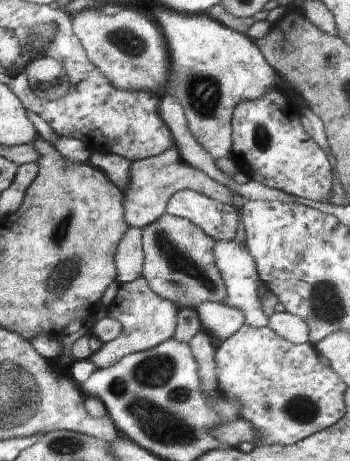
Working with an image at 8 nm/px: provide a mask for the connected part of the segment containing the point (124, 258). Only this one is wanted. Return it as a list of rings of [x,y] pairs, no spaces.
[[[128,226],[126,234],[122,236],[120,244],[114,252],[114,266],[116,266],[117,281],[120,284],[132,282],[143,276],[143,246],[142,231],[136,226]]]

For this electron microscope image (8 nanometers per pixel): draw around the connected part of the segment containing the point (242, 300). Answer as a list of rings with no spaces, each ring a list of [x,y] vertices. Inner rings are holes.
[[[236,238],[226,241],[216,241],[214,244],[214,258],[216,258],[216,266],[220,270],[224,286],[226,286],[226,304],[232,304],[234,308],[240,308],[244,312],[245,324],[248,326],[267,327],[270,324],[269,317],[264,315],[261,308],[260,284],[262,280],[256,272],[256,262],[252,258],[252,254],[248,252],[246,242],[238,242]]]

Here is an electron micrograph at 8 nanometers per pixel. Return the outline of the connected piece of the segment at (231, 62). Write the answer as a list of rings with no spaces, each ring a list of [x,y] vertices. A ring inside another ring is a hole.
[[[156,5],[146,11],[166,38],[172,69],[170,92],[182,104],[192,136],[214,160],[228,158],[232,148],[234,106],[242,100],[262,98],[270,88],[285,89],[282,79],[249,36],[230,30],[206,13],[188,16],[164,6],[156,8]]]

